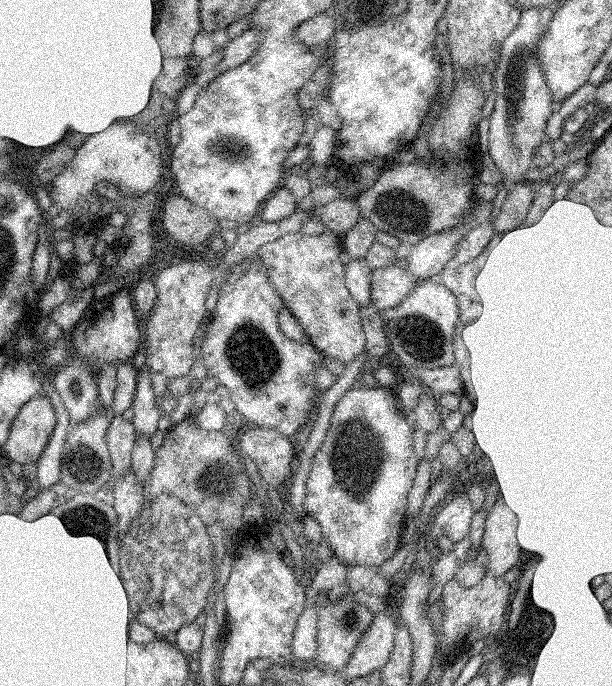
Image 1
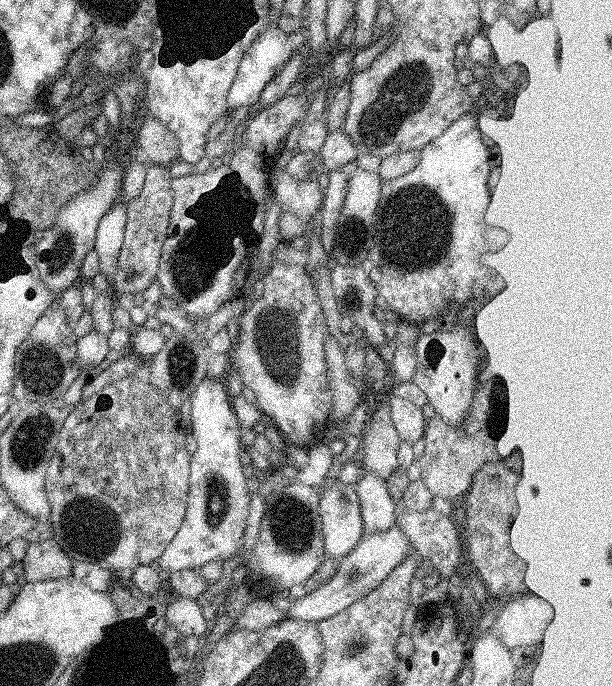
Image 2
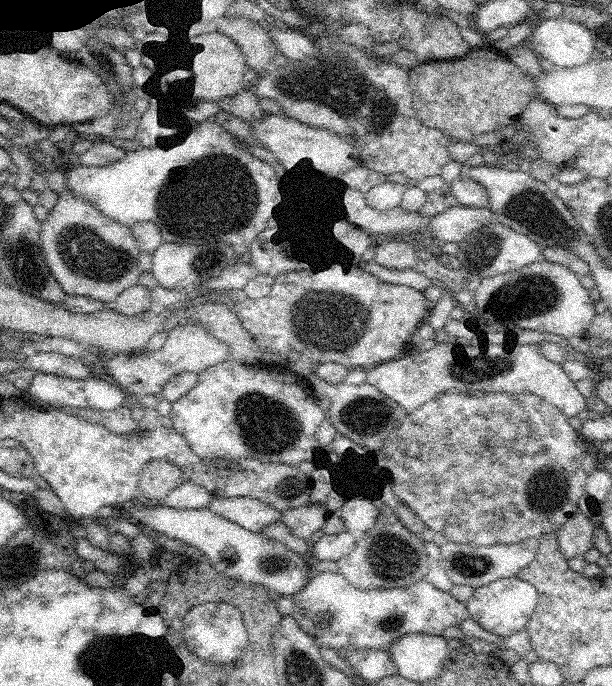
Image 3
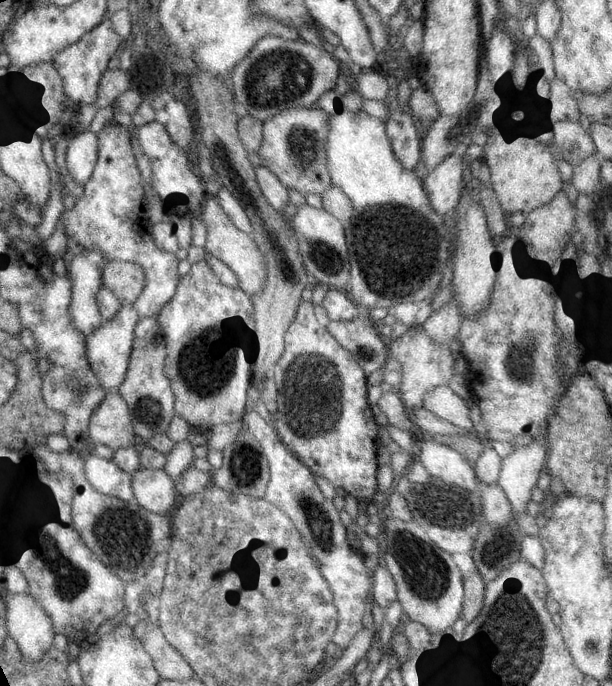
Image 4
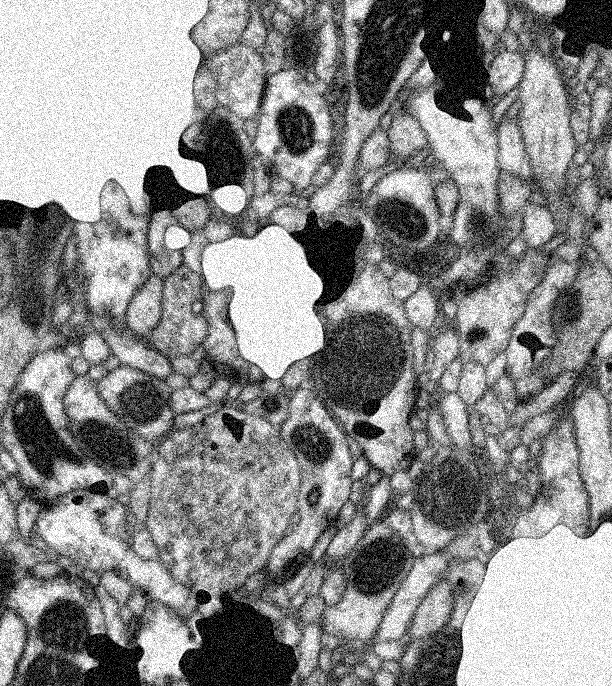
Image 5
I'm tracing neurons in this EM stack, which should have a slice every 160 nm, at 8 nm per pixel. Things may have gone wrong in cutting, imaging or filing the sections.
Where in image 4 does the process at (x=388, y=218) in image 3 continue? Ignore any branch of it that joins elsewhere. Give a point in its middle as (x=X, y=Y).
(x=427, y=367)

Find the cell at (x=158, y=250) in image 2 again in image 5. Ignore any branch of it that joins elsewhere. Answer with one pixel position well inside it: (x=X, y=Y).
(x=184, y=320)

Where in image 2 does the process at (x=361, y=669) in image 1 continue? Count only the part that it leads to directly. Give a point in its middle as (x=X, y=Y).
(x=341, y=518)

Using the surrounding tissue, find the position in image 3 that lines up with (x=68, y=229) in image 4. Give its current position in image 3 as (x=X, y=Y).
(x=87, y=513)

